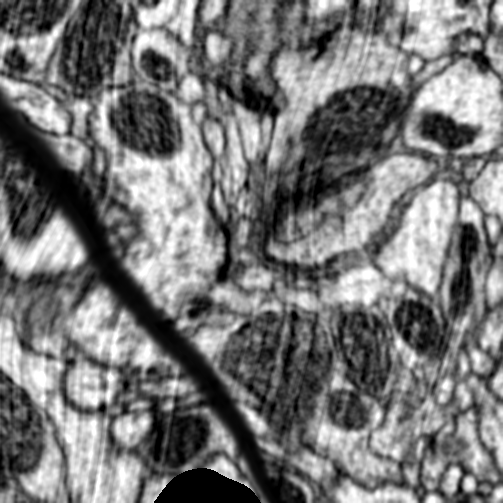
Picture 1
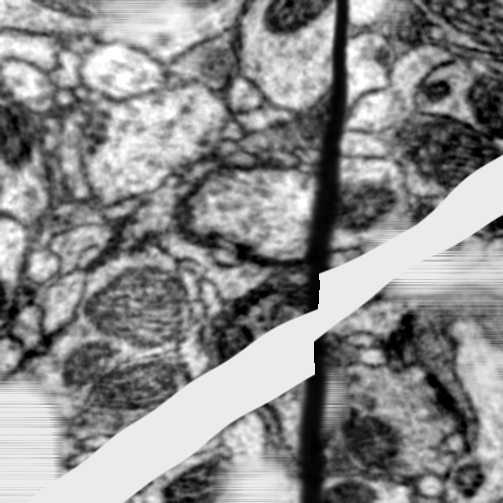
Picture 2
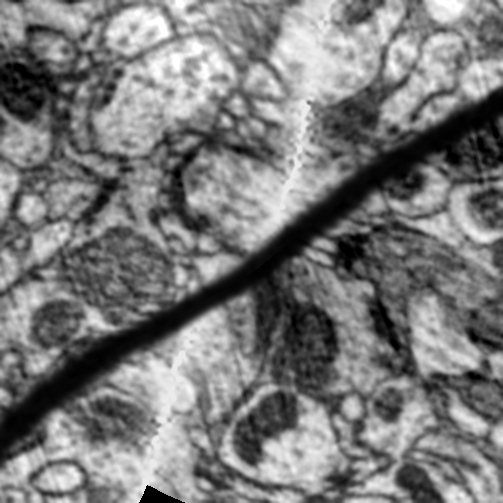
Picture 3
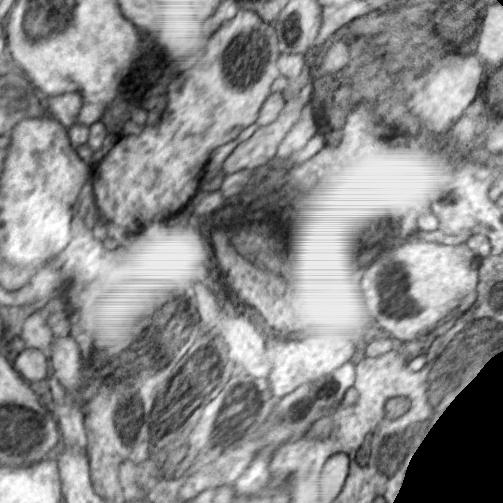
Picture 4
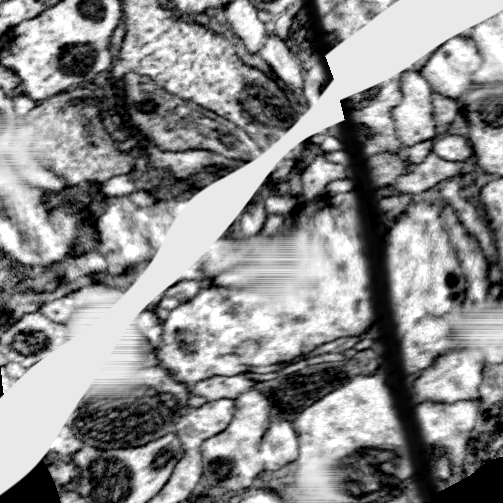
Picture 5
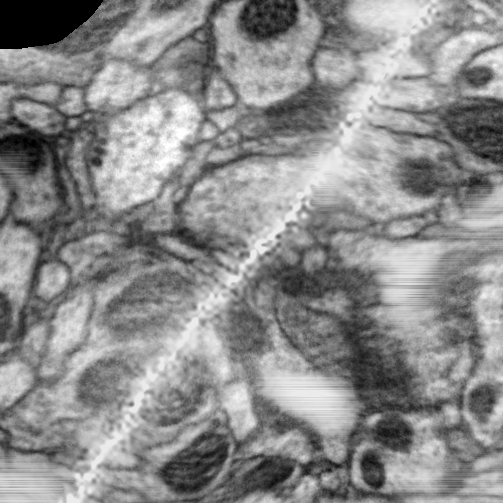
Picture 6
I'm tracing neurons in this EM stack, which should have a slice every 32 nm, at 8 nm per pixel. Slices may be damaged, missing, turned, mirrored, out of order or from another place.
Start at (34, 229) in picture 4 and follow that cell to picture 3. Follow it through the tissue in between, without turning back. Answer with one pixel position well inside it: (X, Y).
(137, 105)

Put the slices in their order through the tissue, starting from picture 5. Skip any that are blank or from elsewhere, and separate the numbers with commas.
5, 6, 2, 3, 4, 1

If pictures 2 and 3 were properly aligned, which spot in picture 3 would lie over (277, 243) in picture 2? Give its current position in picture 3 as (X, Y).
(251, 235)

